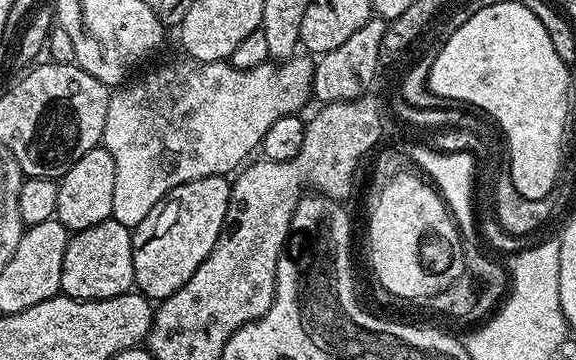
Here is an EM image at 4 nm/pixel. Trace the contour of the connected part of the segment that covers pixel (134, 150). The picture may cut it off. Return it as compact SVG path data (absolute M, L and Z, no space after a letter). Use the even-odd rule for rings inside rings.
M183 57L180 63L167 63L112 90L101 144L113 157L117 169L111 218L133 229L145 221L145 217L149 217L149 209L153 209L153 205L157 205L157 201L164 199L177 185L201 177L227 177L242 168L248 162L247 154L254 147L256 150L262 144L265 133L269 133L269 125L273 125L277 117L302 112L307 98L312 98L311 82L315 69L310 58L299 58L292 57L278 65L268 61L260 67L242 71L227 61L197 63L190 57Z

